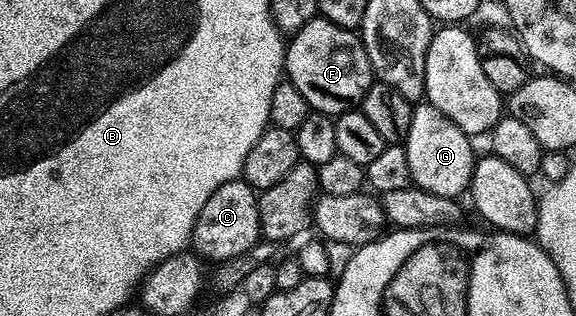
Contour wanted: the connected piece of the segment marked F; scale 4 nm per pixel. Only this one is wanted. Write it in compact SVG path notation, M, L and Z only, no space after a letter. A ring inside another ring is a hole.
M320 16L303 24L303 28L288 39L284 73L288 81L303 92L303 100L307 100L310 111L330 116L354 109L375 81L373 65L360 33L339 28L339 24Z

